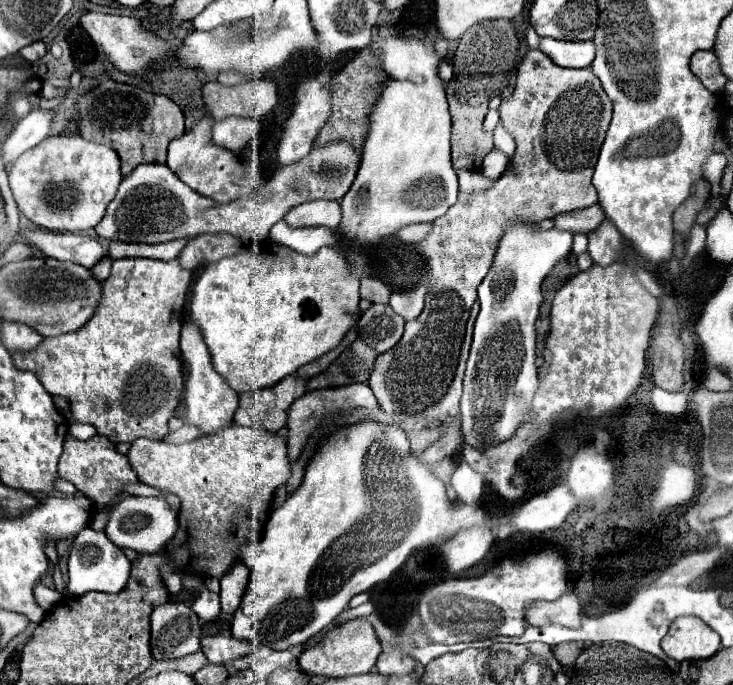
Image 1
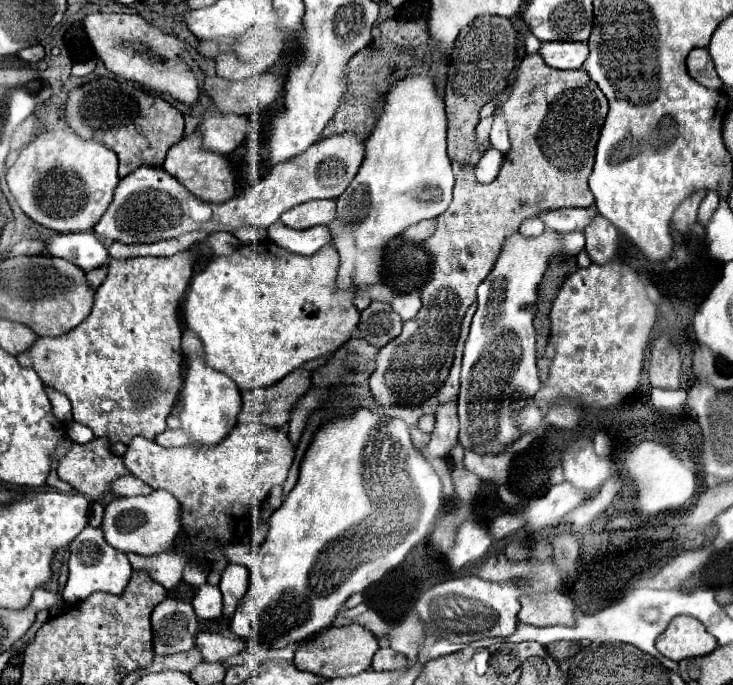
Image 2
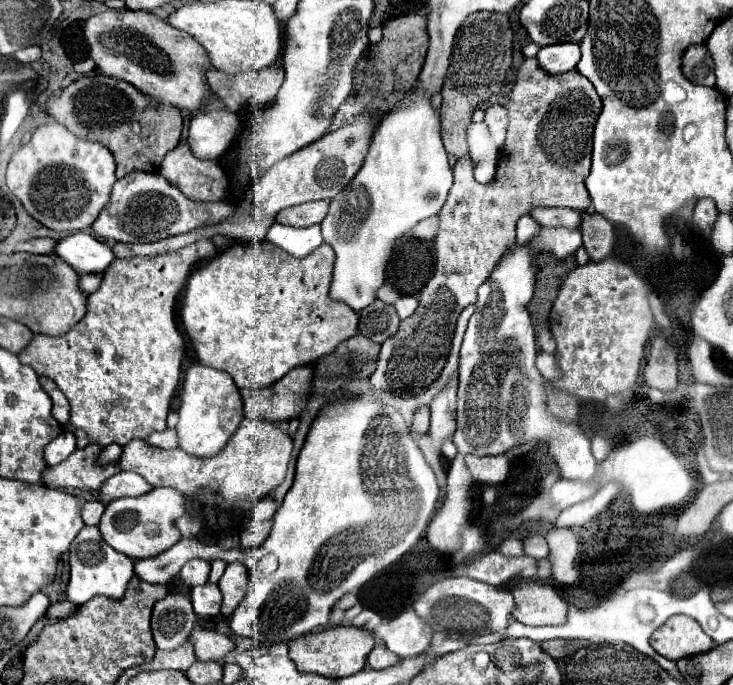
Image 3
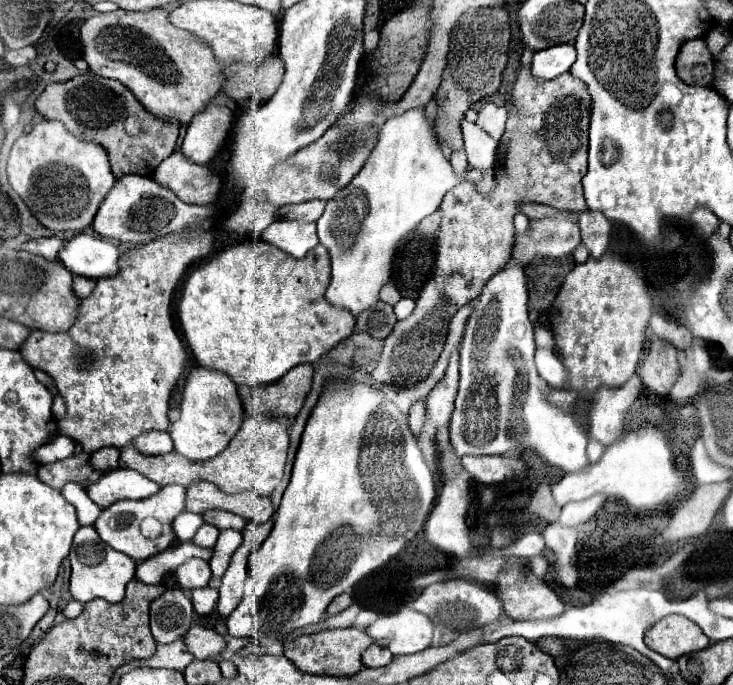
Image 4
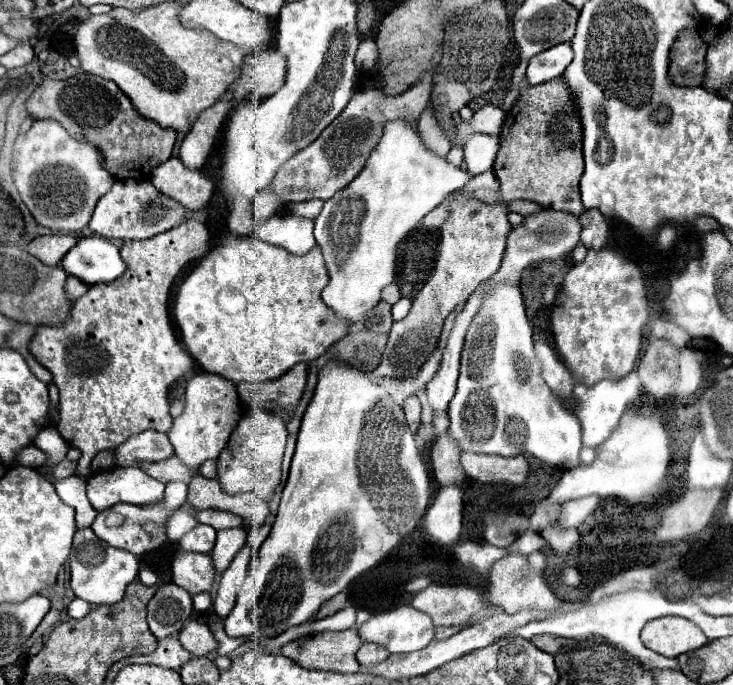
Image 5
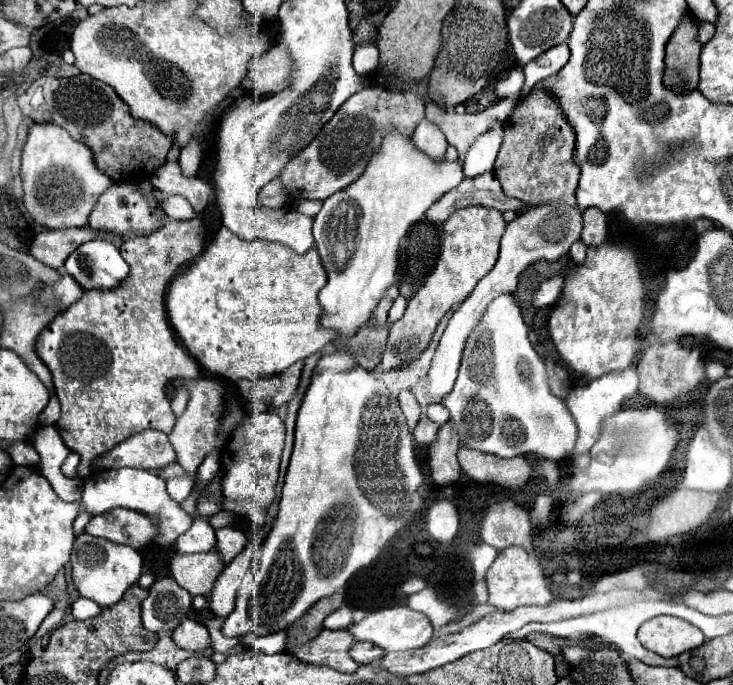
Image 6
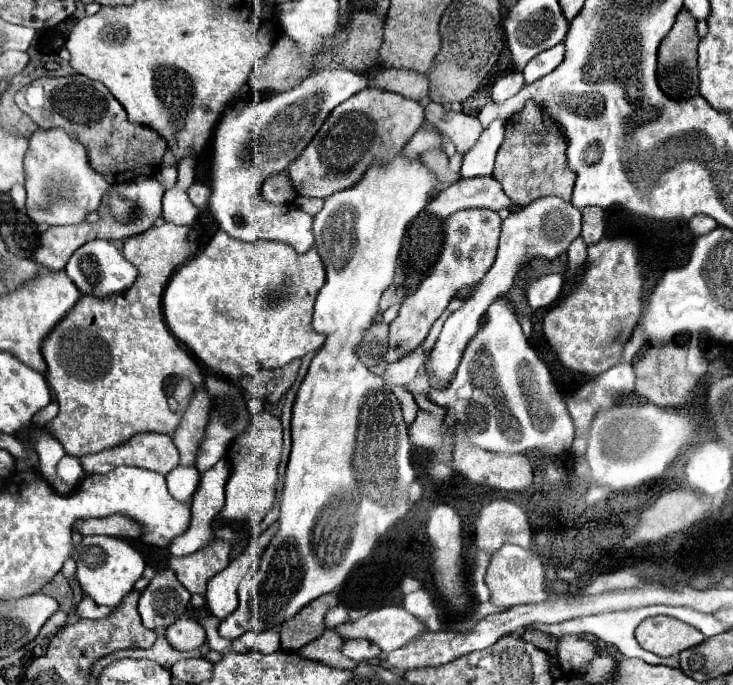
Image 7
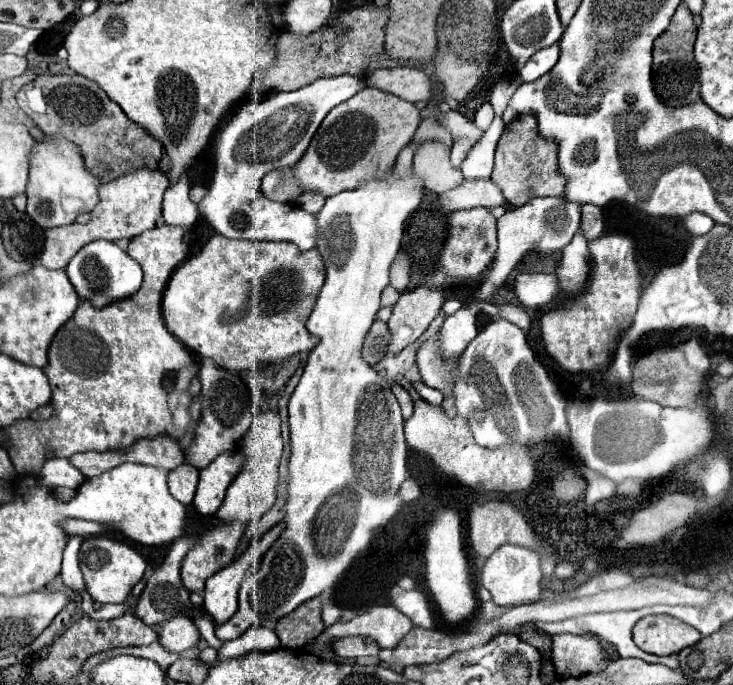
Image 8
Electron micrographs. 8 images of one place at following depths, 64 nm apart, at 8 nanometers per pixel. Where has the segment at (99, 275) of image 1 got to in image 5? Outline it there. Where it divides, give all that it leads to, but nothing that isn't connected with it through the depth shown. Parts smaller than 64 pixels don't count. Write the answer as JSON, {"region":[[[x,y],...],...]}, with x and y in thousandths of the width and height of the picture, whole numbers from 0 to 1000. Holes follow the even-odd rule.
{"region":[[[98,403],[90,406],[87,426],[90,426],[90,435],[93,435],[93,438],[106,438],[117,423],[120,423],[120,418],[117,418],[117,415],[109,415],[109,409],[104,409],[104,406],[98,406]]]}

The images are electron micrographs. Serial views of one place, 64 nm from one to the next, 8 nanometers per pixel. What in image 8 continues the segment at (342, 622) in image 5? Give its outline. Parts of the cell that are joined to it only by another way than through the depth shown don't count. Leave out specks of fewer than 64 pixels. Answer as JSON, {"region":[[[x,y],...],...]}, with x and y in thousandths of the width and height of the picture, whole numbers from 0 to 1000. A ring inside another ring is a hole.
{"region":[[[445,879],[445,882],[439,885],[439,905],[442,905],[442,914],[450,914],[450,911],[461,908],[464,899],[467,899],[467,891],[464,891],[458,882]]]}

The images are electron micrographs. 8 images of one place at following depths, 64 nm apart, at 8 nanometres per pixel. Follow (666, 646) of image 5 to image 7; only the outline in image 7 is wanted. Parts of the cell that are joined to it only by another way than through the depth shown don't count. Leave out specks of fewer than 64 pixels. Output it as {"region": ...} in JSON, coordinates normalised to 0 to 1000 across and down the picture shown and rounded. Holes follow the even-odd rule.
{"region":[[[889,899],[868,917],[868,934],[884,952],[898,958],[917,958],[955,940],[960,926],[922,902]]]}

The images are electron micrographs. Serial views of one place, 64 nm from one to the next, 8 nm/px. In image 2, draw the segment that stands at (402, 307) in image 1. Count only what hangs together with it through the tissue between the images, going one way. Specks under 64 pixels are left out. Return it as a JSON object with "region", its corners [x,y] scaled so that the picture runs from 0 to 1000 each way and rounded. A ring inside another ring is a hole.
{"region":[[[559,426],[559,429],[548,429],[548,432],[540,432],[535,438],[535,450],[546,458],[548,467],[559,467],[570,458],[576,441],[573,441],[573,426]]]}

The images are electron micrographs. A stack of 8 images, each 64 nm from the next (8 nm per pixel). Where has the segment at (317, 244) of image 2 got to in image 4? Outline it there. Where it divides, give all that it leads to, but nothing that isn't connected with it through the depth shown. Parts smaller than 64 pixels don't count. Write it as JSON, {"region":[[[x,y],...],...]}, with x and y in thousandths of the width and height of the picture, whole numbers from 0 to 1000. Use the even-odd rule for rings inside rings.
{"region":[[[374,321],[366,336],[360,336],[357,350],[379,359],[401,377],[415,377],[417,368],[434,356],[431,327],[407,321]]]}

